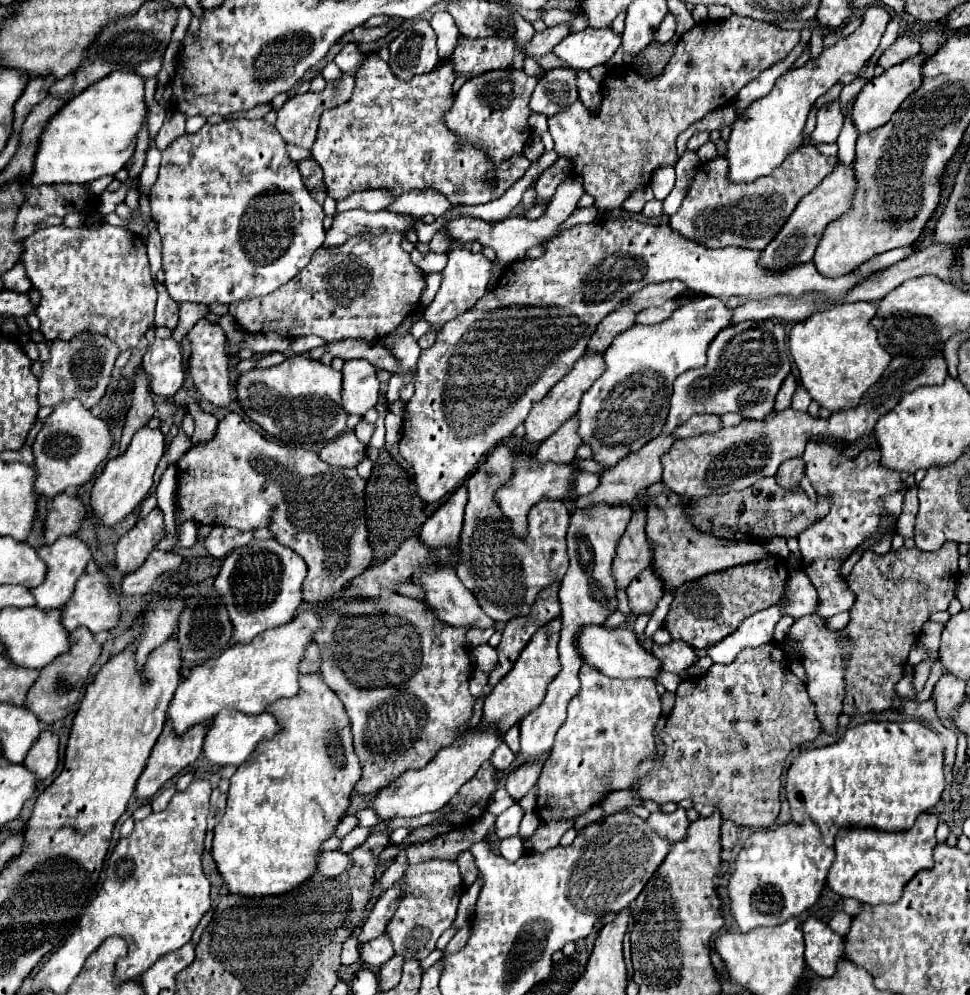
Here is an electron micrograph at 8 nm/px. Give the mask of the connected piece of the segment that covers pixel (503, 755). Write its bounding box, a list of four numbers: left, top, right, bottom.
[490,742,514,770]

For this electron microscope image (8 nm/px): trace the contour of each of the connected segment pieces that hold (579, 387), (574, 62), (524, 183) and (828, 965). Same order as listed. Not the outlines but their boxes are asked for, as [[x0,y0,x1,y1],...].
[[524,352,604,444],[556,28,622,70],[434,150,558,226],[802,918,844,976]]

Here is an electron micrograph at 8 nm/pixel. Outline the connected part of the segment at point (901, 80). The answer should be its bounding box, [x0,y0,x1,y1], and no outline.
[852,52,928,134]

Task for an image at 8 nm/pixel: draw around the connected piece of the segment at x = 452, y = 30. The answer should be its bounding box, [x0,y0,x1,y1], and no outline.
[430,12,458,58]

